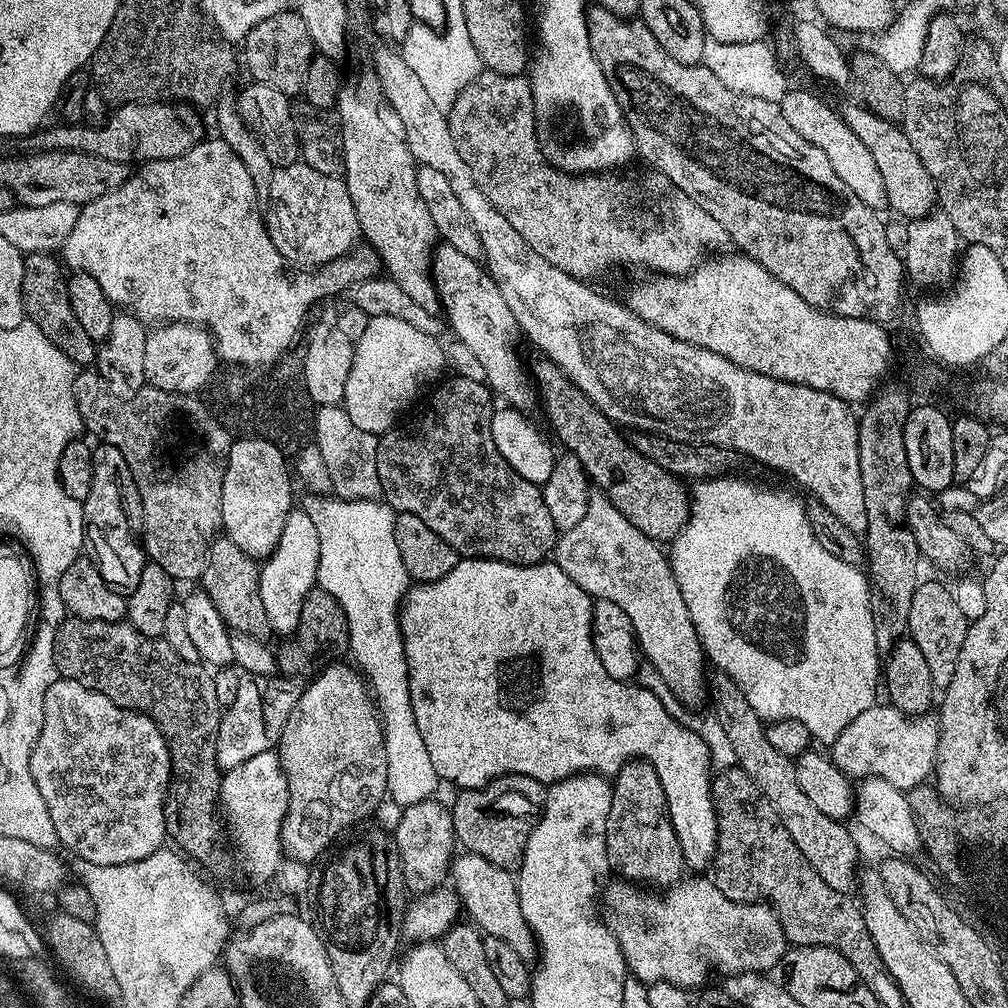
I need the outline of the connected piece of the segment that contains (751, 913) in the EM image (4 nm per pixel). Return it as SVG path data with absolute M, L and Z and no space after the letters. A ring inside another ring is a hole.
M696 874L693 880L684 880L680 878L675 881L671 886L663 889L664 896L654 896L653 891L644 890L648 892L639 892L635 883L629 882L623 878L617 879L617 884L612 884L603 889L602 892L602 904L604 900L604 912L602 908L602 919L607 924L608 929L614 934L614 938L618 942L618 946L622 950L624 955L624 966L629 973L632 972L641 980L644 986L653 984L654 982L674 982L679 988L685 990L692 990L695 984L703 985L705 983L704 975L708 972L708 963L717 968L720 974L735 974L737 972L758 972L763 973L764 968L772 968L776 963L781 963L782 957L786 952L786 941L784 938L784 931L780 925L780 920L776 917L776 912L767 903L764 902L749 902L746 904L739 904L734 902L730 898L726 898L726 894L722 894L722 890L718 890L718 886L711 879L703 880L703 875Z

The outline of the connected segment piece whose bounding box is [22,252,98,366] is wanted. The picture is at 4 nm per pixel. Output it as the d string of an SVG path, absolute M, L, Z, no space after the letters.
M30 252L24 258L24 273L22 274L22 302L24 303L24 315L62 354L66 354L77 366L92 366L96 363L98 351L97 341L91 340L78 322L74 314L74 306L70 306L70 294L68 293L68 276L62 267L61 261L55 255L46 252Z

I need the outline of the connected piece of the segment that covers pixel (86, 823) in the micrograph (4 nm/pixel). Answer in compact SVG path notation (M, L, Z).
M57 678L44 688L44 705L42 706L42 730L38 734L38 742L34 742L32 747L32 753L30 754L30 766L28 767L30 774L34 778L34 786L38 786L38 794L42 794L42 802L46 802L46 810L50 810L50 819L54 821L54 830L56 831L56 839L61 845L65 844L70 851L76 855L77 861L85 860L90 863L97 863L98 866L118 866L120 863L138 862L139 859L146 859L150 854L154 854L155 851L165 843L166 833L164 830L164 799L168 797L168 785L172 779L172 756L168 752L168 744L162 738L162 734L158 730L158 726L155 722L144 715L143 712L133 712L130 708L123 708L118 706L114 702L110 702L110 698L106 698L106 694L98 694L94 690L90 690L86 686L82 686L82 682L77 680L66 680L63 678Z

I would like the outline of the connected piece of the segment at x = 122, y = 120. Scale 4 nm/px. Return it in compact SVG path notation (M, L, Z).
M172 102L122 104L103 124L85 126L83 123L61 123L60 128L45 127L31 137L31 147L46 152L85 152L98 158L110 158L110 162L118 162L125 166L131 165L131 160L147 162L178 158L198 143L202 133L195 111L183 116L176 108L179 107Z

